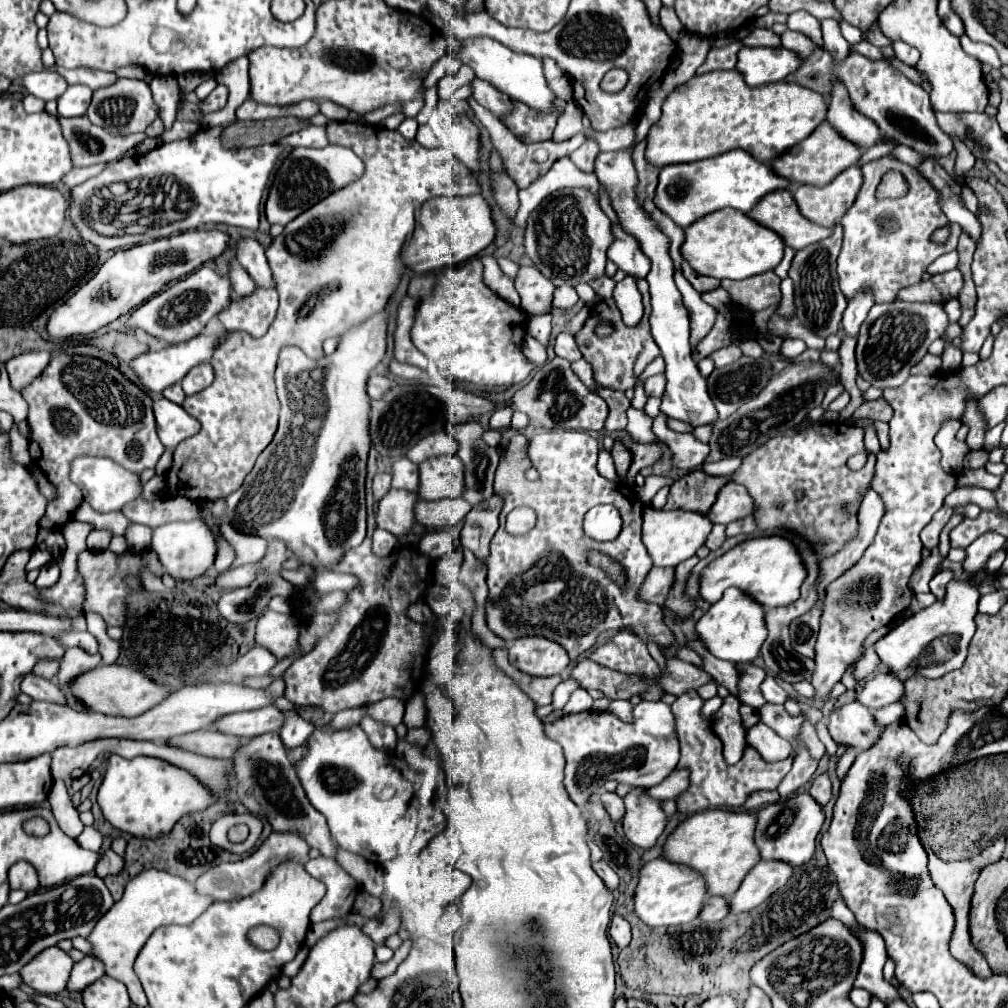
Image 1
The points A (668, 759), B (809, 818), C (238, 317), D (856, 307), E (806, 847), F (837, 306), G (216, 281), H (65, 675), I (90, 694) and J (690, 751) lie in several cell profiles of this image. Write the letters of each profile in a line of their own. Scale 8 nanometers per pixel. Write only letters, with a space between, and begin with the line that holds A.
A
B E
C
D
F
G
H
I
J

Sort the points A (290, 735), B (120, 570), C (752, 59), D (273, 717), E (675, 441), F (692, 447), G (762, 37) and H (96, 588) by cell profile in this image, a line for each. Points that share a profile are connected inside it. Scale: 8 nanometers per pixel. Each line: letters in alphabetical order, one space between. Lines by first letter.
A
B H
C
D
E F
G

